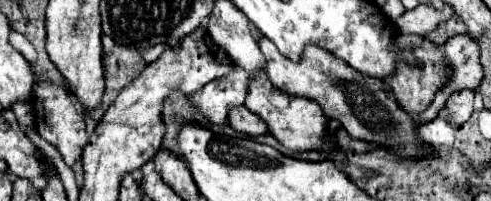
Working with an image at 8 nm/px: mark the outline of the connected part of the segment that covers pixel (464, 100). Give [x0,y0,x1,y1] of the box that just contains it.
[438,89,474,123]

